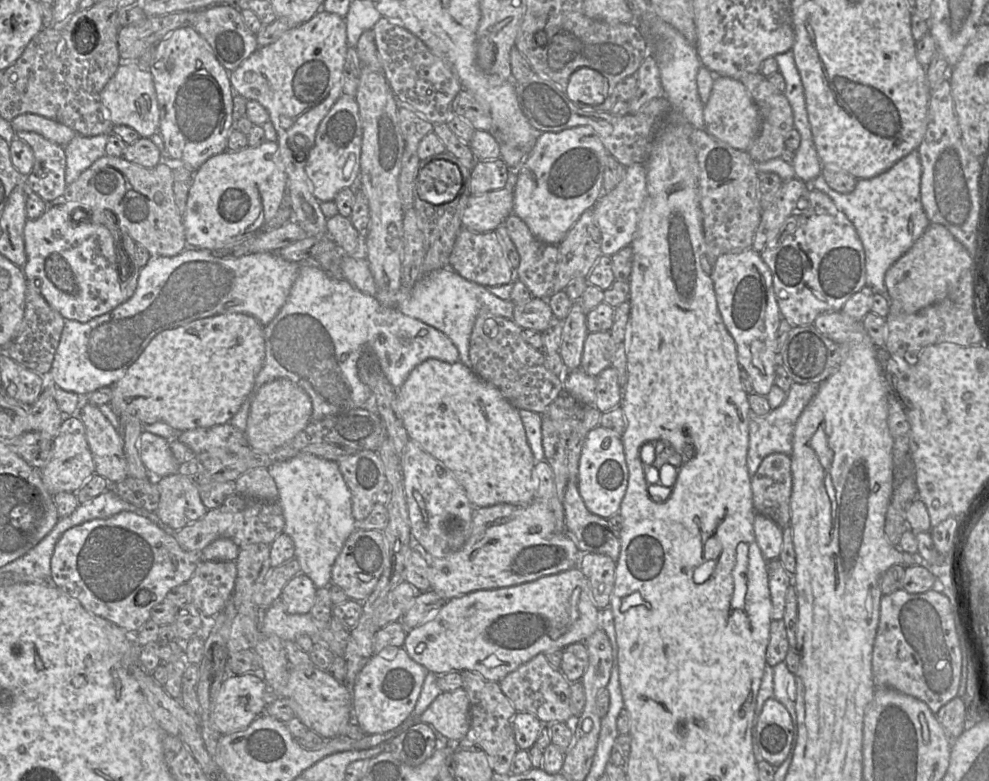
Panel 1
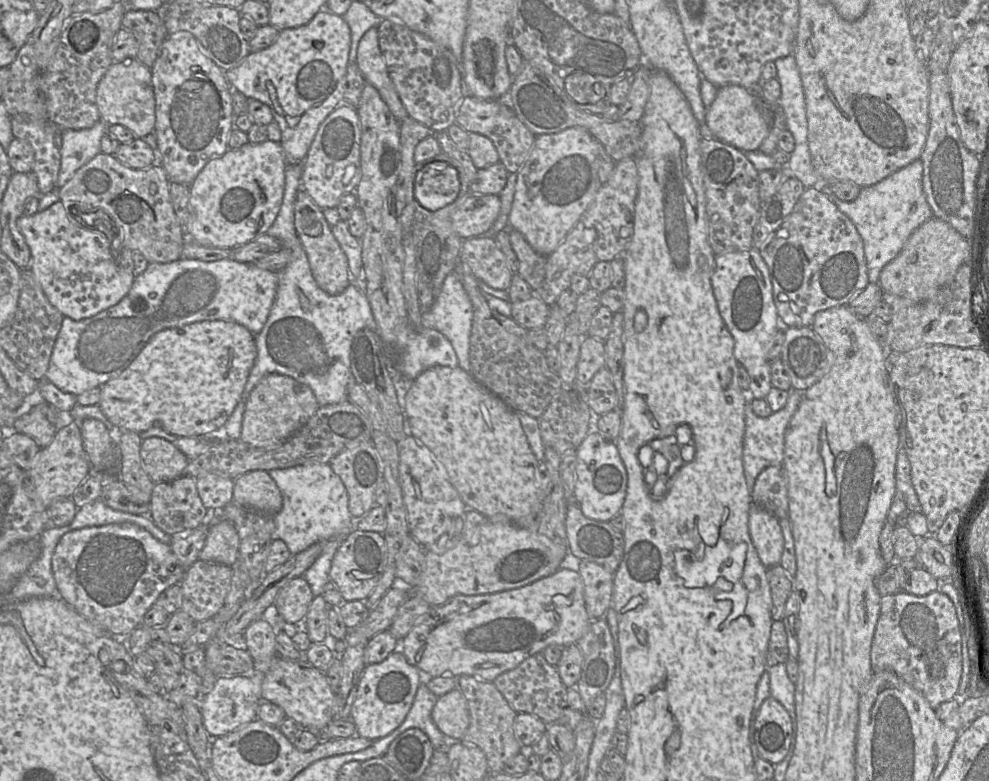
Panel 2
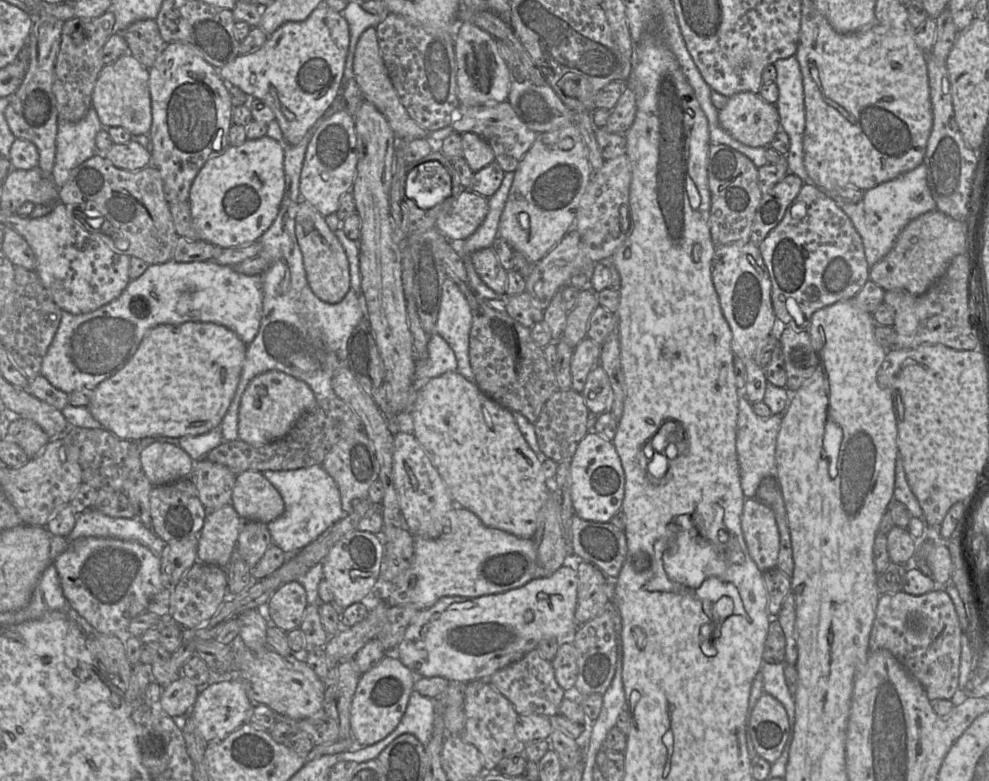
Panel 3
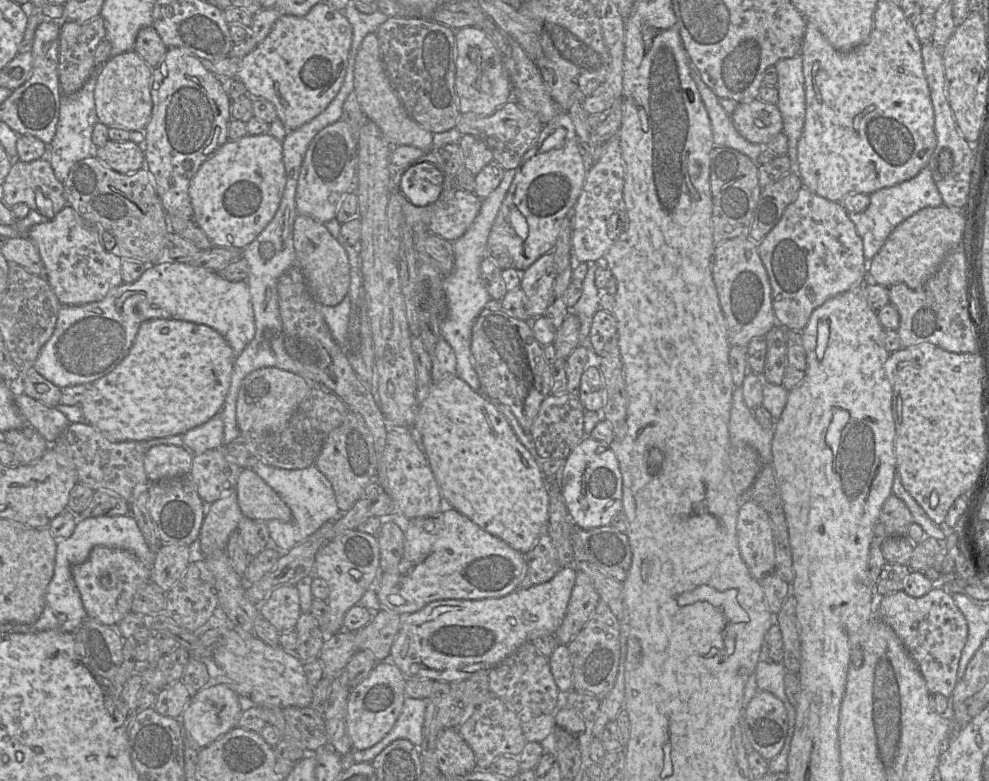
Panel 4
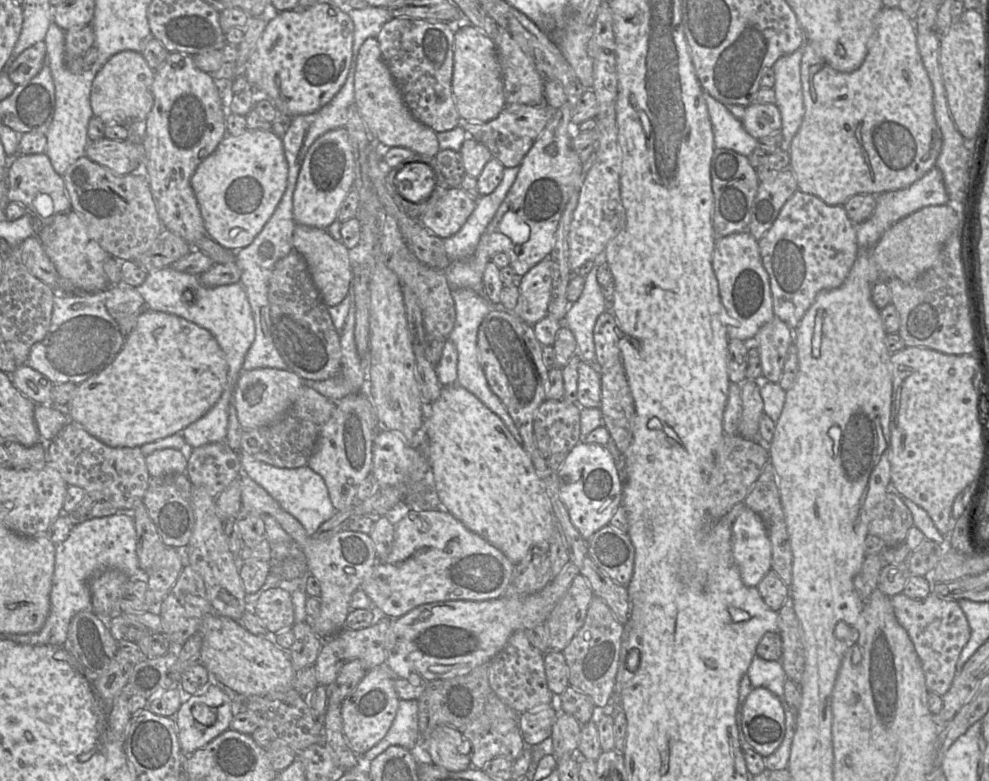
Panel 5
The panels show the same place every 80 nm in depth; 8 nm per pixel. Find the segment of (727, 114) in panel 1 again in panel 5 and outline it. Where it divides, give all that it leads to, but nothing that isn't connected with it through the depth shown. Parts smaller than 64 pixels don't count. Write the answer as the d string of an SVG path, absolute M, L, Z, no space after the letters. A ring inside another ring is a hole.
M752 103L745 107L741 123L746 132L758 140L773 133L780 133L780 111L775 104Z

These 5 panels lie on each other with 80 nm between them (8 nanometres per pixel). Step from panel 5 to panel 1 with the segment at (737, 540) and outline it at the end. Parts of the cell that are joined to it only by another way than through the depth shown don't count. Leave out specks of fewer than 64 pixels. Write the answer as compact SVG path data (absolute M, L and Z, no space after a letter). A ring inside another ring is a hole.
M756 513L753 530L763 558L767 562L779 559L783 545L783 529L770 518Z

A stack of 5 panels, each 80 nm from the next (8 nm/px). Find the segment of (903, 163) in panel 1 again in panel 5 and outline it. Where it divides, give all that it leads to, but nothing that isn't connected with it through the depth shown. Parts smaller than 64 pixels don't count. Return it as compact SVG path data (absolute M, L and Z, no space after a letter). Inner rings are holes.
M933 166L920 179L906 188L883 192L876 197L876 206L870 218L855 224L857 244L860 251L870 251L883 234L896 222L929 205L944 205L949 201L941 170Z

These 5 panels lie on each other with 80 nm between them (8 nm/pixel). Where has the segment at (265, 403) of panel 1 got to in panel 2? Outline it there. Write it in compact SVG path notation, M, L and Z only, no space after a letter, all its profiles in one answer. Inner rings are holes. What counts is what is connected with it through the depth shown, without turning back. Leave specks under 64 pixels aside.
M269 374L259 381L246 401L240 440L259 449L276 448L305 425L318 407L309 386L286 375Z

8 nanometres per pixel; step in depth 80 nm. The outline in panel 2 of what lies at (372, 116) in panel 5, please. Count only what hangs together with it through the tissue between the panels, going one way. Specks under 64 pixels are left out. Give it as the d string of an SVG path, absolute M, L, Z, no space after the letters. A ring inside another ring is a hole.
M371 27L361 37L357 47L356 64L366 83L377 89L393 116L399 122L407 117L408 113L398 96L380 51L377 27Z

